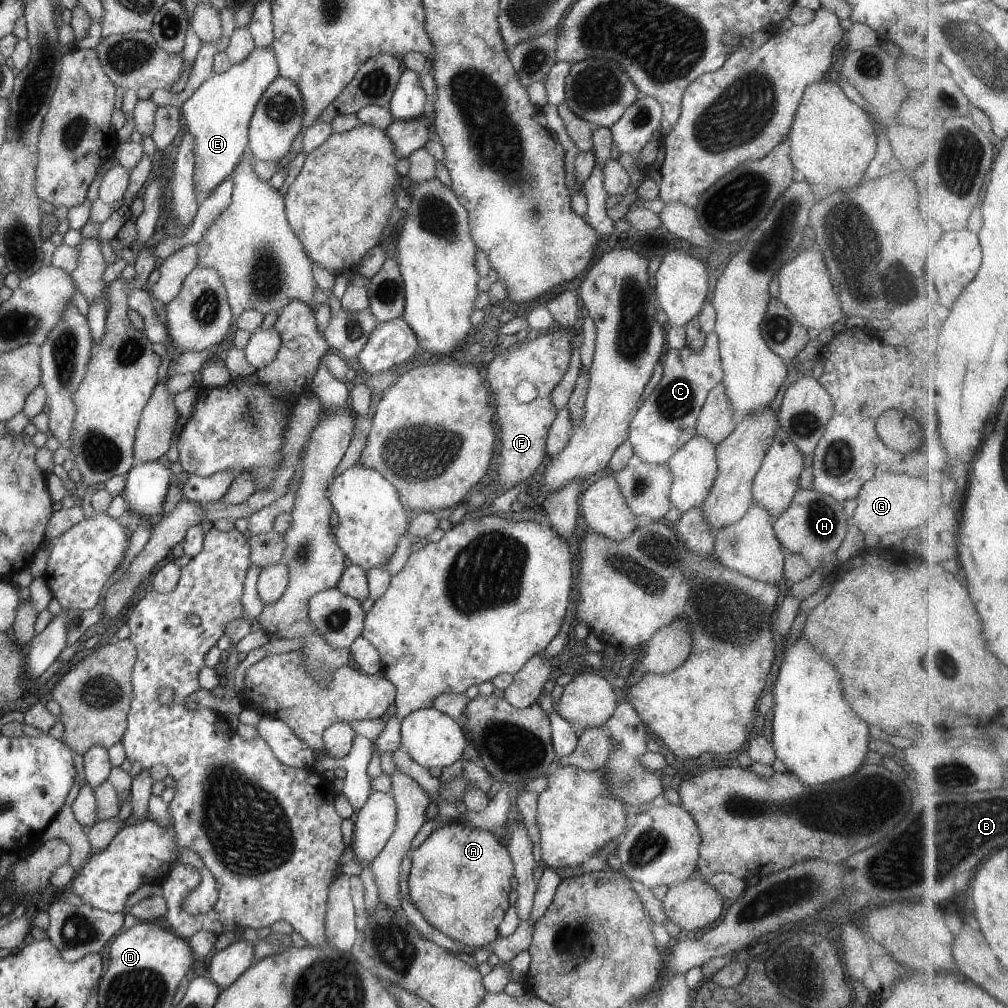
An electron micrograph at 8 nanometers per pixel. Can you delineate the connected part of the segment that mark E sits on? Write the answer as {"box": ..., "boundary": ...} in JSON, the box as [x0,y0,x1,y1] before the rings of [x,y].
{"box":[179,46,278,197],"boundary":[[[270,46],[257,47],[225,72],[212,74],[185,100],[179,110],[182,125],[194,136],[194,190],[198,197],[210,194],[239,162],[248,141],[248,122],[261,93],[278,75]]]}

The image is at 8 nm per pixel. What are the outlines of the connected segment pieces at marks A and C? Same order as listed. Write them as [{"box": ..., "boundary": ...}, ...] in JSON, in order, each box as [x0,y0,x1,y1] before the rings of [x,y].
[{"box":[407,822,514,948],"boundary":[[[446,822],[429,834],[417,848],[409,850],[408,856],[411,857],[411,867],[407,876],[407,892],[410,902],[419,910],[427,924],[447,938],[473,948],[483,947],[499,938],[497,926],[510,906],[507,894],[510,890],[509,878],[514,876],[514,872],[508,850],[495,839],[492,832]]]},{"box":[628,332,723,464],"boundary":[[[715,332],[707,333],[704,338],[704,345],[698,351],[690,351],[685,344],[680,349],[664,350],[661,358],[662,375],[659,382],[655,384],[652,392],[638,407],[628,426],[628,441],[632,447],[632,452],[639,455],[645,462],[651,464],[665,463],[684,442],[695,436],[695,421],[707,393],[715,384],[722,380],[723,371],[720,363],[718,349],[718,336]]]}]

